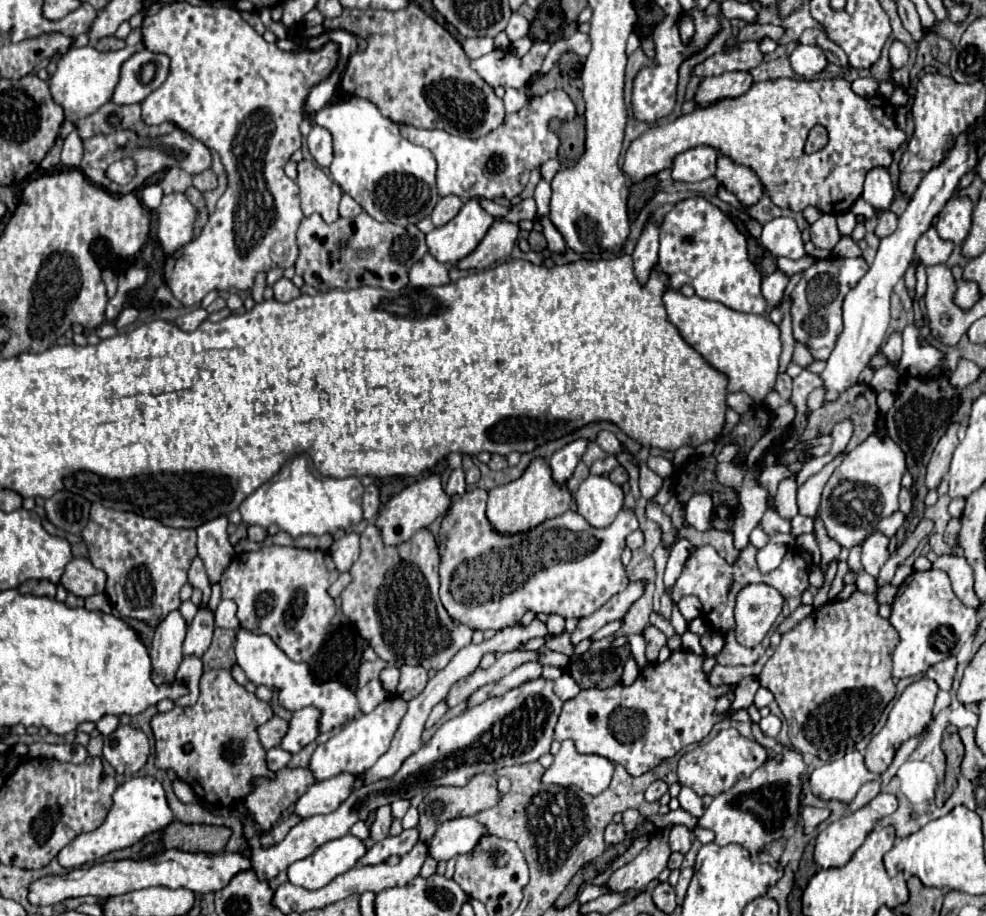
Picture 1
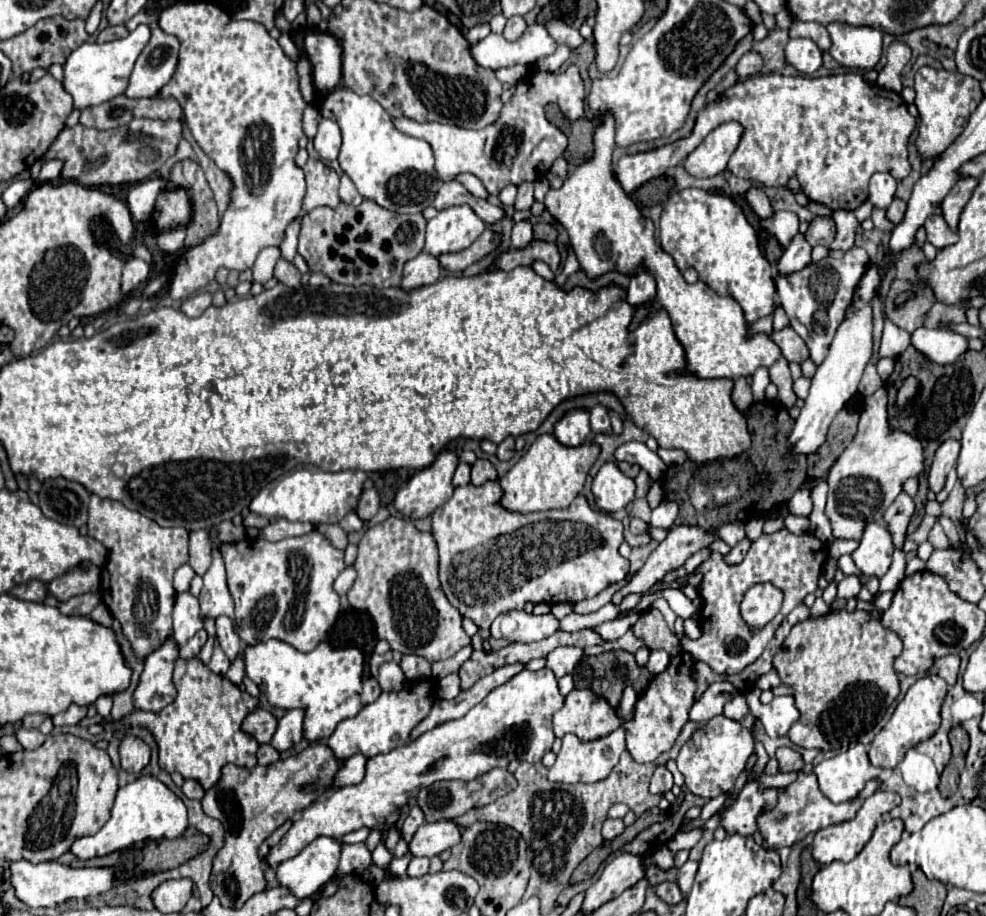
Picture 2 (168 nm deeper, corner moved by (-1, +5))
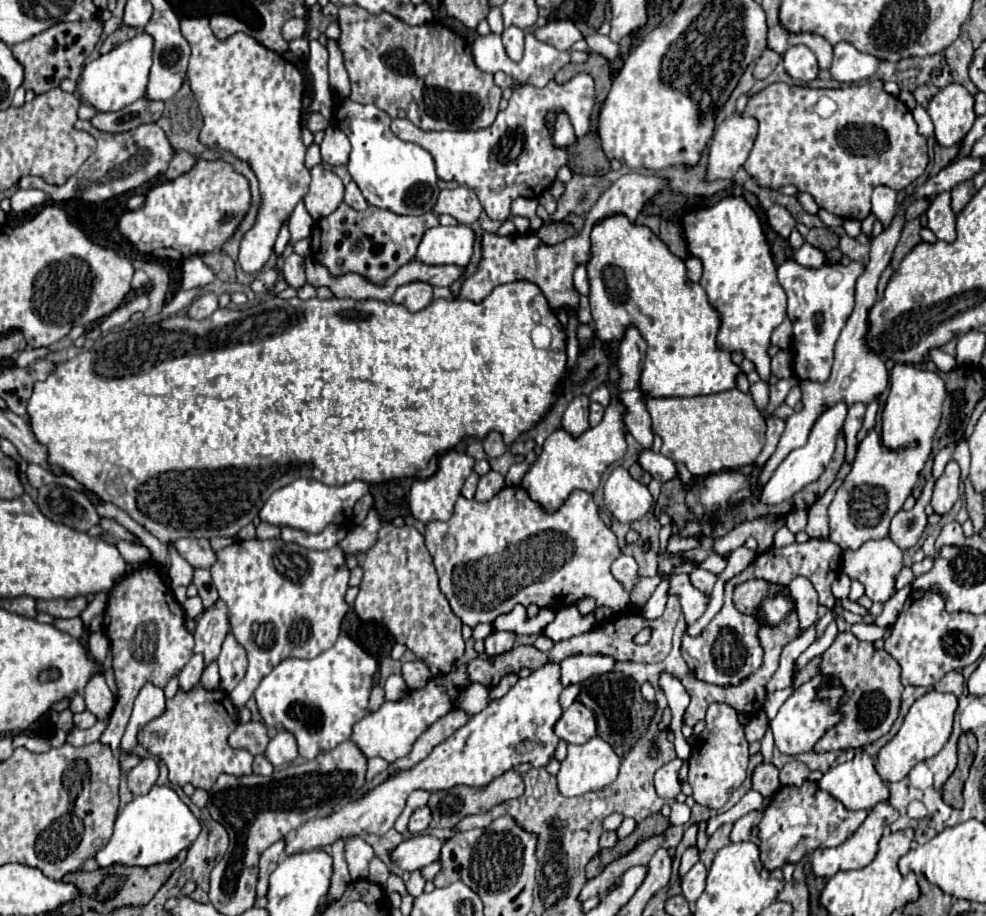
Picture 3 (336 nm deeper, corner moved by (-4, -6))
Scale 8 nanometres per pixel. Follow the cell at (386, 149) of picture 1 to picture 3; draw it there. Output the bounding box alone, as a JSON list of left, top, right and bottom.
[334,99,440,215]

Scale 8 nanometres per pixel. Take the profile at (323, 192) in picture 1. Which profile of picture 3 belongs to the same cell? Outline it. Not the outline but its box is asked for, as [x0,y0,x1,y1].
[304,165,344,221]

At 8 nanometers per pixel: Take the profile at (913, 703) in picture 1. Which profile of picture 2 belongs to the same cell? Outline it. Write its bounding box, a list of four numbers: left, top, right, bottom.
[869,676,947,768]

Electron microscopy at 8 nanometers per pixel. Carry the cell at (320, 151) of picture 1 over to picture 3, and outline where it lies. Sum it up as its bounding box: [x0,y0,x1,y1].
[320,127,350,165]

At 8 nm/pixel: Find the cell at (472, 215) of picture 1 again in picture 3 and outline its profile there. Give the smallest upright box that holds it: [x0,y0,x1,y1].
[416,225,476,267]

